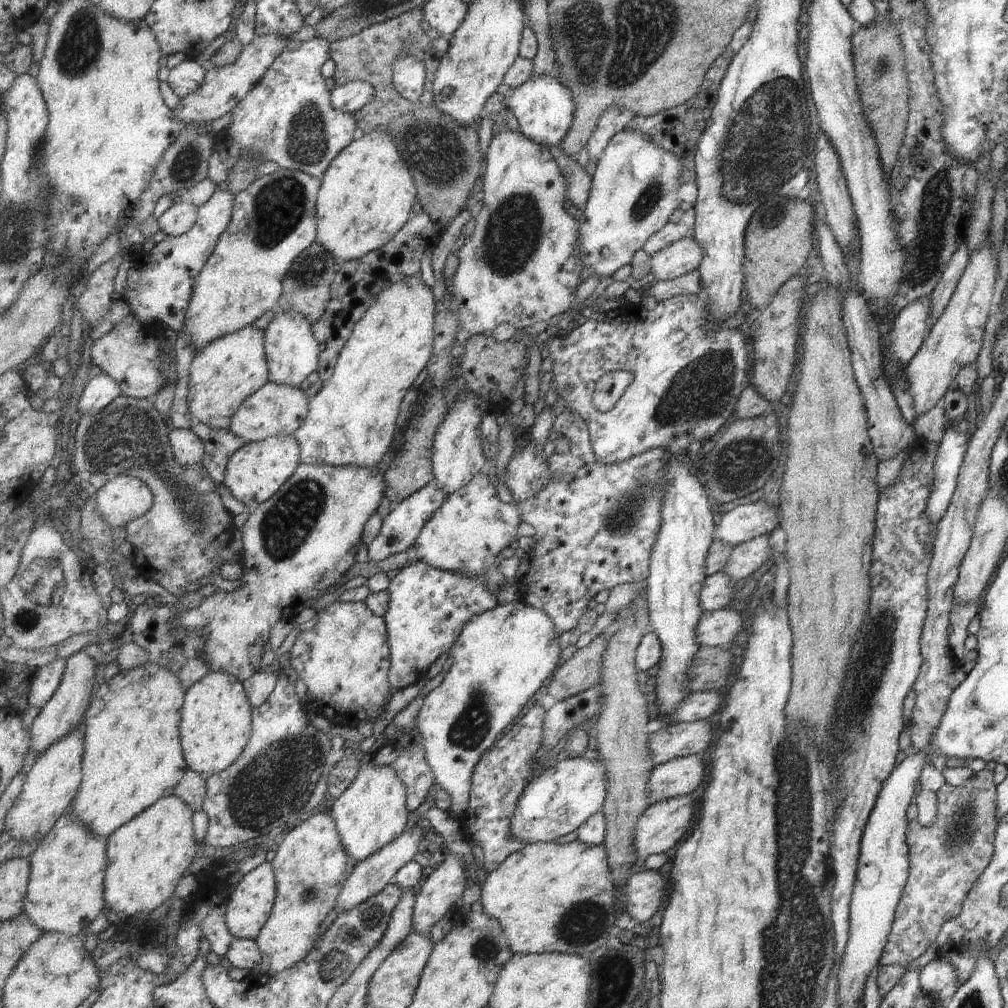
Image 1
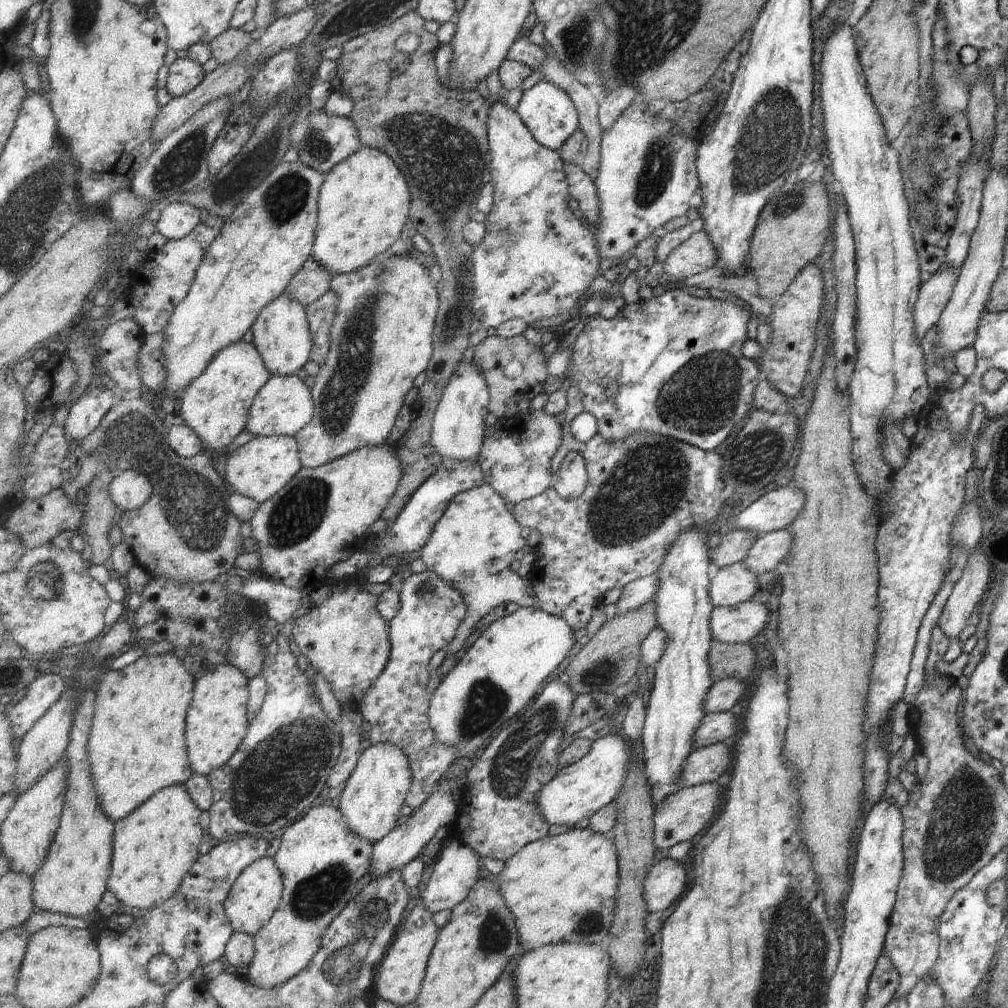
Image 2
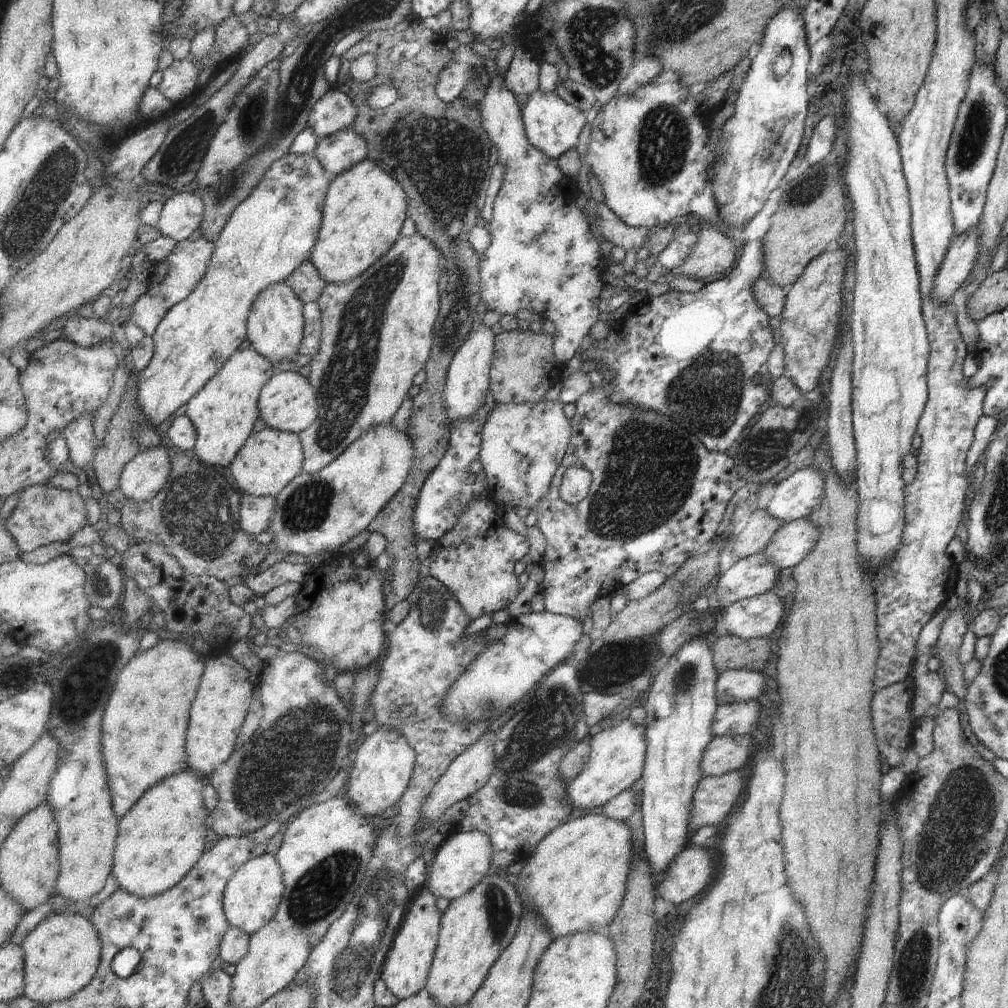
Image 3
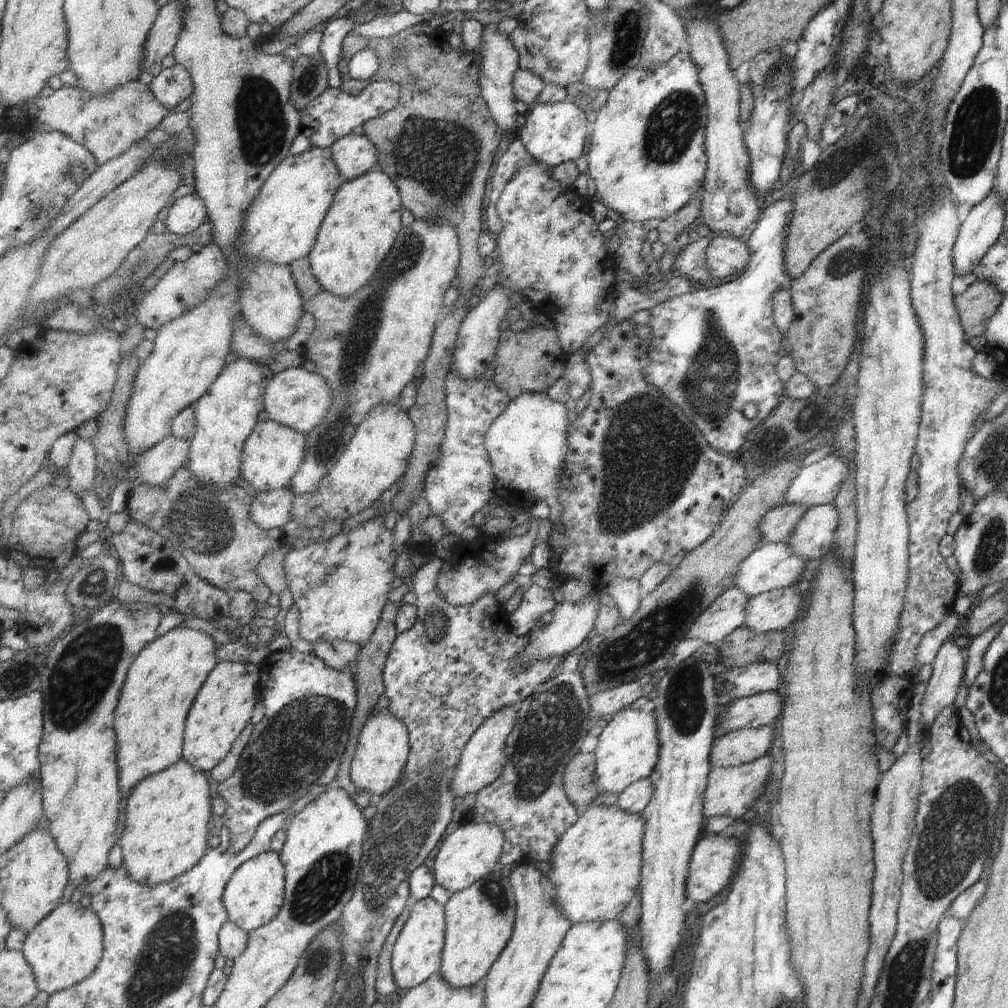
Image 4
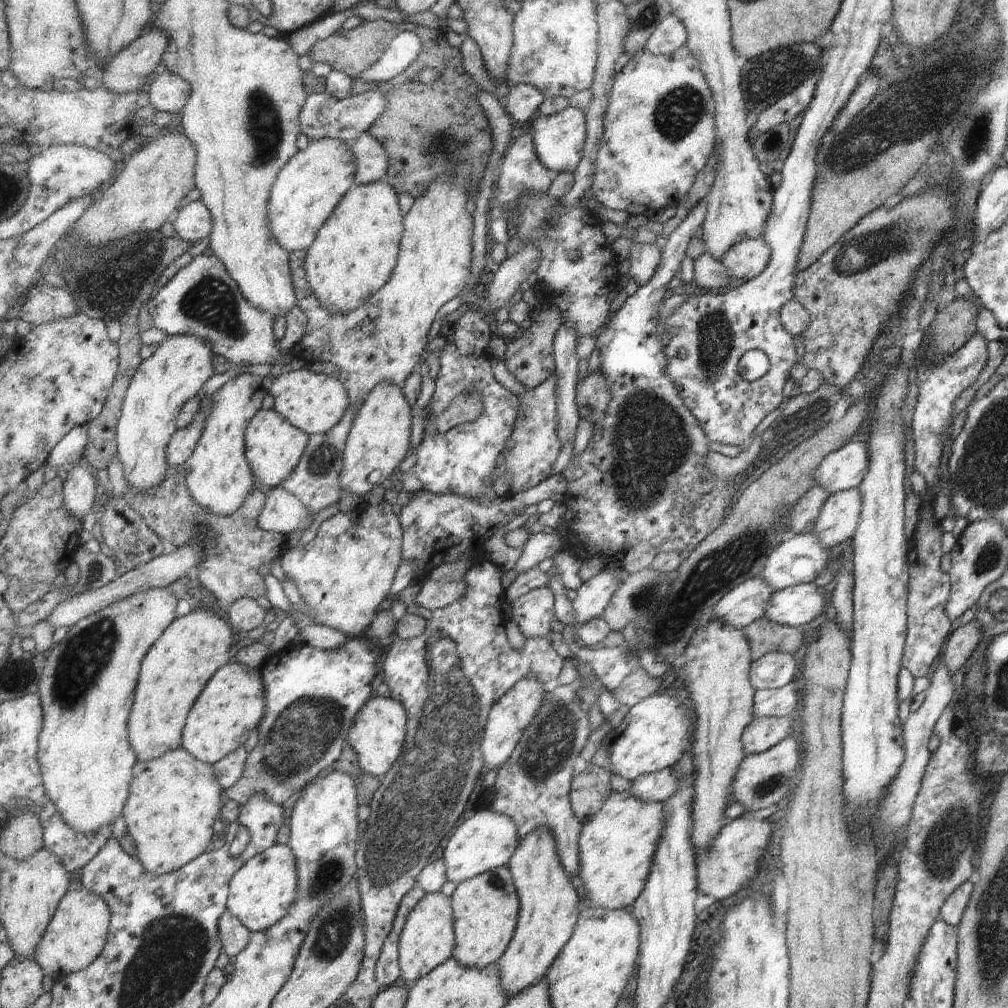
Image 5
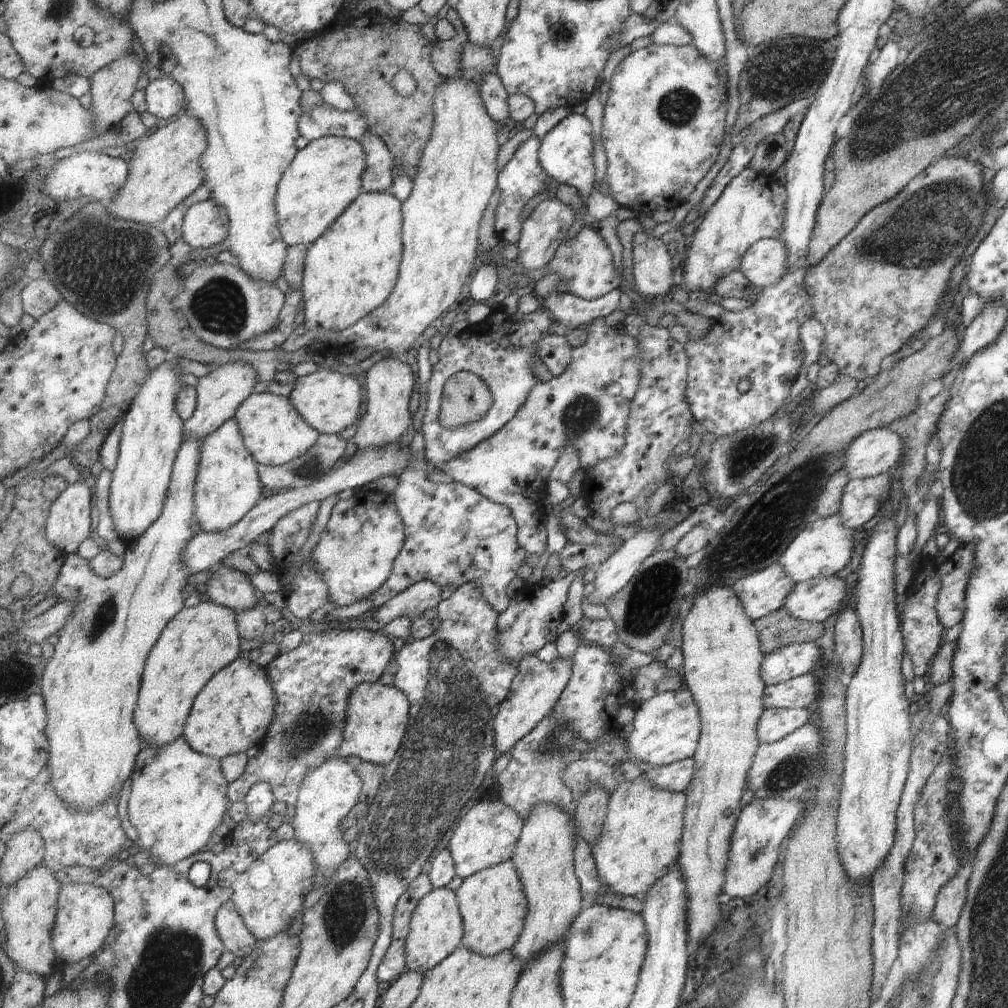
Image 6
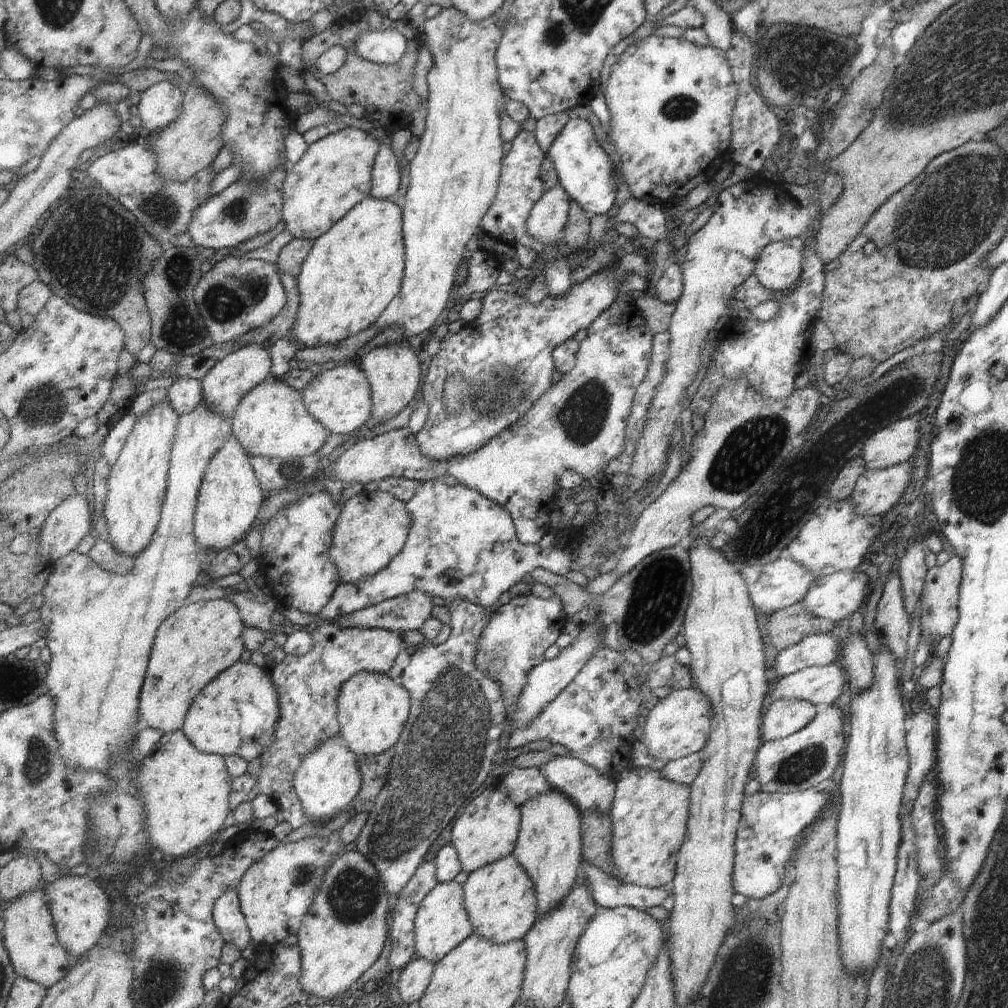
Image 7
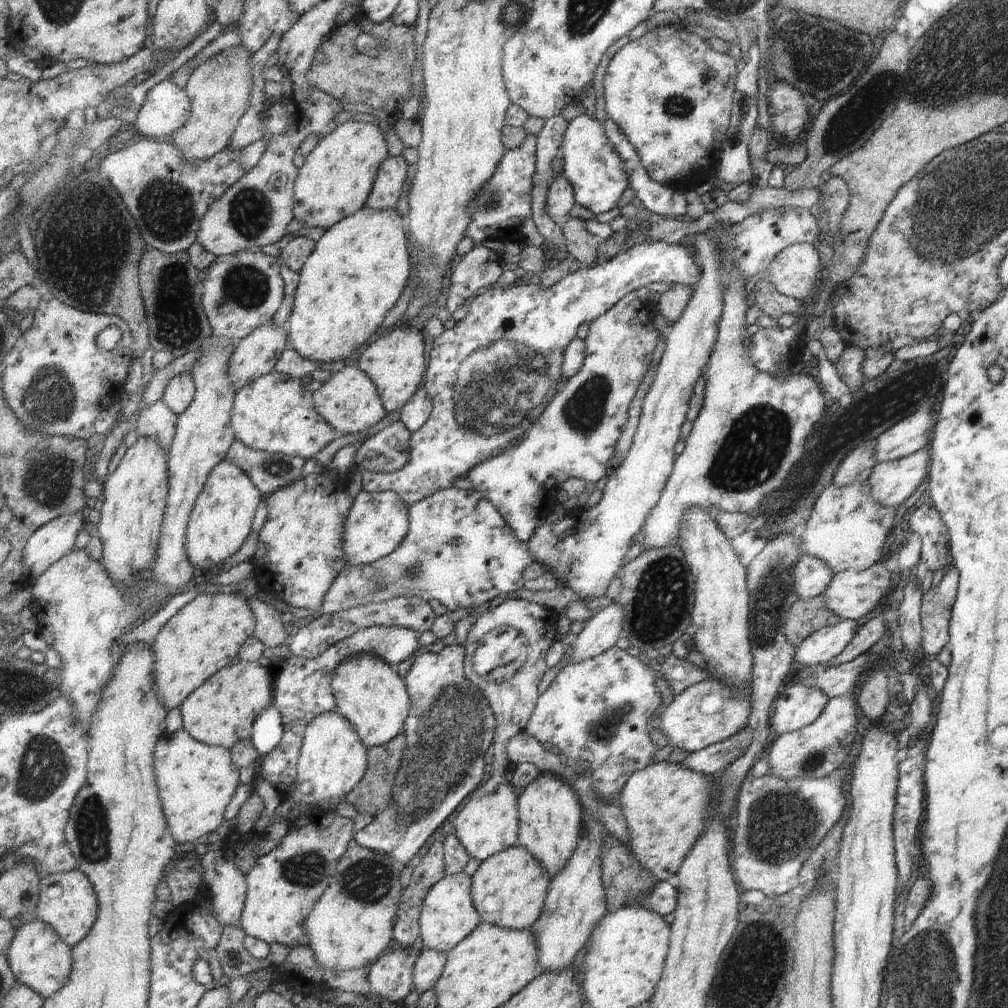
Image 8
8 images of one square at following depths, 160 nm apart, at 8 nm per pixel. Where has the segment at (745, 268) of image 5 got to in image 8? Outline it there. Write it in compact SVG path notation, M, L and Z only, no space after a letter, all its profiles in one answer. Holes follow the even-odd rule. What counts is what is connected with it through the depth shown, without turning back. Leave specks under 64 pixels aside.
M795 243L785 247L769 263L767 280L786 297L807 303L816 288L819 257L816 245Z

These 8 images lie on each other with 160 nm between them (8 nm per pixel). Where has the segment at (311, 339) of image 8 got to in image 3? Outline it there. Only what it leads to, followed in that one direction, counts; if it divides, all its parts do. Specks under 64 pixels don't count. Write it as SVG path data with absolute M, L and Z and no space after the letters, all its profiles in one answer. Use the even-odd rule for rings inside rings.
M371 159L334 177L326 196L319 239L310 258L324 280L328 284L349 284L379 262L402 236L408 204L401 183Z

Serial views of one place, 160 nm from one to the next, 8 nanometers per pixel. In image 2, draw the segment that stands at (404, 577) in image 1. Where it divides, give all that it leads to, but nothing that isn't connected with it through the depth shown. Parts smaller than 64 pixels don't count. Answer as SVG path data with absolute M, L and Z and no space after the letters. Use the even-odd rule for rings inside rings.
M435 571L413 573L400 589L401 610L390 623L392 654L379 680L360 700L364 720L371 725L366 736L372 744L391 743L401 748L412 765L412 787L406 805L421 808L440 785L458 758L456 746L437 740L428 712L435 692L429 692L431 660L441 648L449 648L468 614L464 596Z

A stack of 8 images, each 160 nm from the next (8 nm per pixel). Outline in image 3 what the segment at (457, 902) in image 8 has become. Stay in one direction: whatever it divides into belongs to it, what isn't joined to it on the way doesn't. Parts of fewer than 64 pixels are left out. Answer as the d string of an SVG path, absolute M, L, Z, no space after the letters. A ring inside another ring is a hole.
M427 885L423 886L409 904L408 913L384 962L381 979L400 1000L415 996L428 986L429 971L439 944L442 915L437 908L437 896Z

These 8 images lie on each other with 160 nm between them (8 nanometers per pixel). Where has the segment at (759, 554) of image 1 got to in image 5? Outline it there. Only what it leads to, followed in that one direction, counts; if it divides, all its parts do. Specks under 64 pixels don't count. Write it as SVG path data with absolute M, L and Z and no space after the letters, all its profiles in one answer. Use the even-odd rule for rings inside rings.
M857 487L830 494L825 499L817 518L814 520L811 533L815 533L818 536L823 546L835 551L840 544L852 537L859 520L860 504L861 497Z

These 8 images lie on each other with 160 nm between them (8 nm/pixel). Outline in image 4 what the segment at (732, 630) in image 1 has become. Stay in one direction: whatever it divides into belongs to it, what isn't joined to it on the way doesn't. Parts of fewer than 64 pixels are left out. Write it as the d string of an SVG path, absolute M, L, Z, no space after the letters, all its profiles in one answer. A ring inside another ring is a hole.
M794 586L774 589L747 598L745 602L745 628L756 634L783 631L799 608L799 596Z

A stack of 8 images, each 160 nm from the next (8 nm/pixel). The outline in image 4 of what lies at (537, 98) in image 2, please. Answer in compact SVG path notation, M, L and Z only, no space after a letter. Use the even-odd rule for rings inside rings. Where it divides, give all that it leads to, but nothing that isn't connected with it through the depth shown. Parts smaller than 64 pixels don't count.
M564 101L558 104L537 102L526 119L520 134L521 140L537 161L553 168L577 160L581 158L581 154L587 153L592 125L587 120L585 112L574 102Z

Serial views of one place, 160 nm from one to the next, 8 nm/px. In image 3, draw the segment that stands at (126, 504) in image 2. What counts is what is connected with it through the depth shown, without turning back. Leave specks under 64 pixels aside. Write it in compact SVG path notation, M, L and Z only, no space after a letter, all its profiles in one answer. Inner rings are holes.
M151 447L142 450L125 467L120 489L129 500L148 501L165 488L171 473L172 456L169 448Z

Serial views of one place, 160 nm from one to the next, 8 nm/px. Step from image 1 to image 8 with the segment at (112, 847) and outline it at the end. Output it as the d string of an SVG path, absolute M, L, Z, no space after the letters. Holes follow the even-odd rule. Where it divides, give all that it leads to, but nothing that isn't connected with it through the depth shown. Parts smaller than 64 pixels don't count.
M184 728L165 734L161 744L157 744L157 782L161 788L161 800L165 804L165 816L169 822L173 838L178 843L187 844L204 840L210 832L215 832L225 820L225 813L240 787L239 767L233 762L232 752L224 746L208 745L193 736Z

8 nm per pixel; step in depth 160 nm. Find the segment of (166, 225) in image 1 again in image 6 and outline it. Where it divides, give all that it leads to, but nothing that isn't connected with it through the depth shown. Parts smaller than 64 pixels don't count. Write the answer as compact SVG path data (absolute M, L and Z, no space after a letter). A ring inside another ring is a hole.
M215 199L199 201L186 209L182 238L193 248L211 248L229 238L230 218L227 209Z

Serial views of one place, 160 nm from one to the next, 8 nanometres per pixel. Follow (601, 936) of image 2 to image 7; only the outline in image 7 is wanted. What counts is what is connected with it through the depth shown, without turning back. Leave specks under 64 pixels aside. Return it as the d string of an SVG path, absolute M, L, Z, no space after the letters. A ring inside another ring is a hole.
M637 767L617 782L611 809L614 828L612 857L617 878L632 885L670 888L688 834L691 803L692 786L665 778L662 771Z

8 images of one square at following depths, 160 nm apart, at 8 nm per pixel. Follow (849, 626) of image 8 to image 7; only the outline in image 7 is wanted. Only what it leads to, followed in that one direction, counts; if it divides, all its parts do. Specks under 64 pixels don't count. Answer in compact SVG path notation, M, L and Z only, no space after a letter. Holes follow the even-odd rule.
M819 633L801 639L792 647L781 649L774 656L772 666L776 678L784 677L805 667L832 663L840 644L839 638L831 633Z

